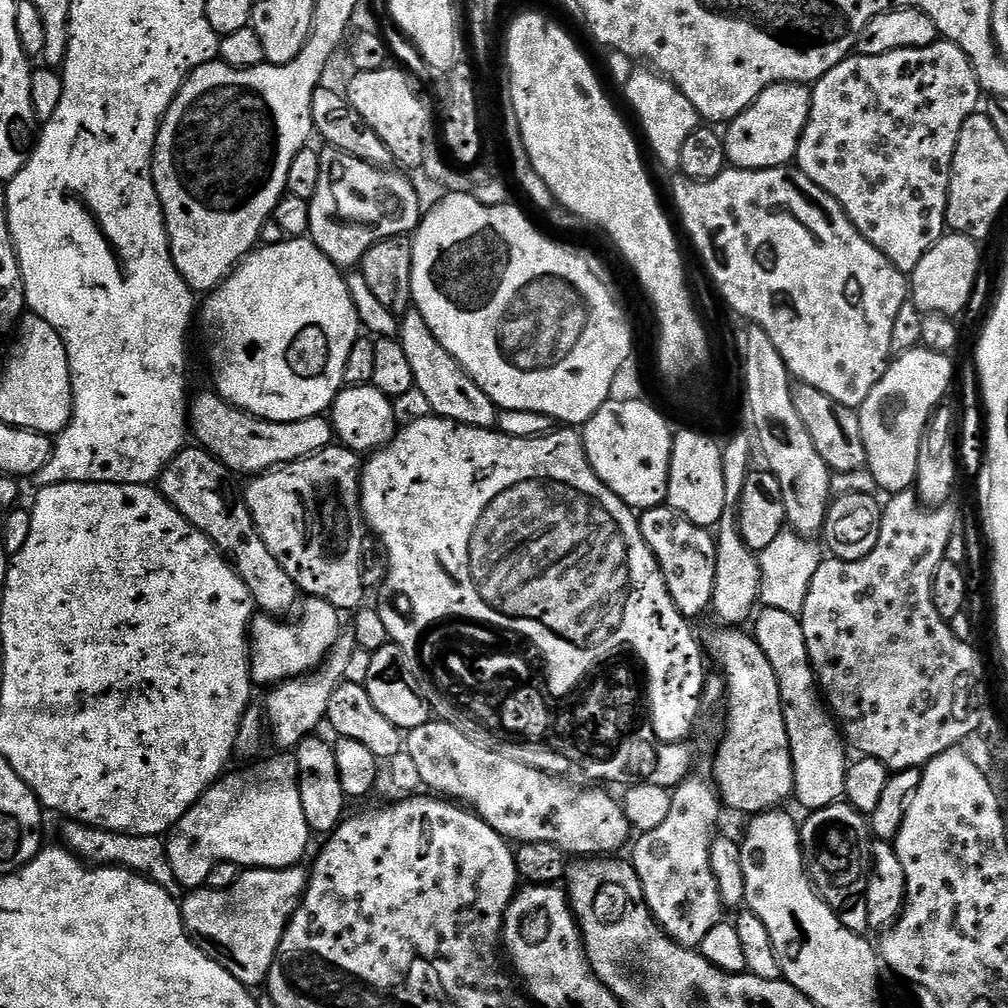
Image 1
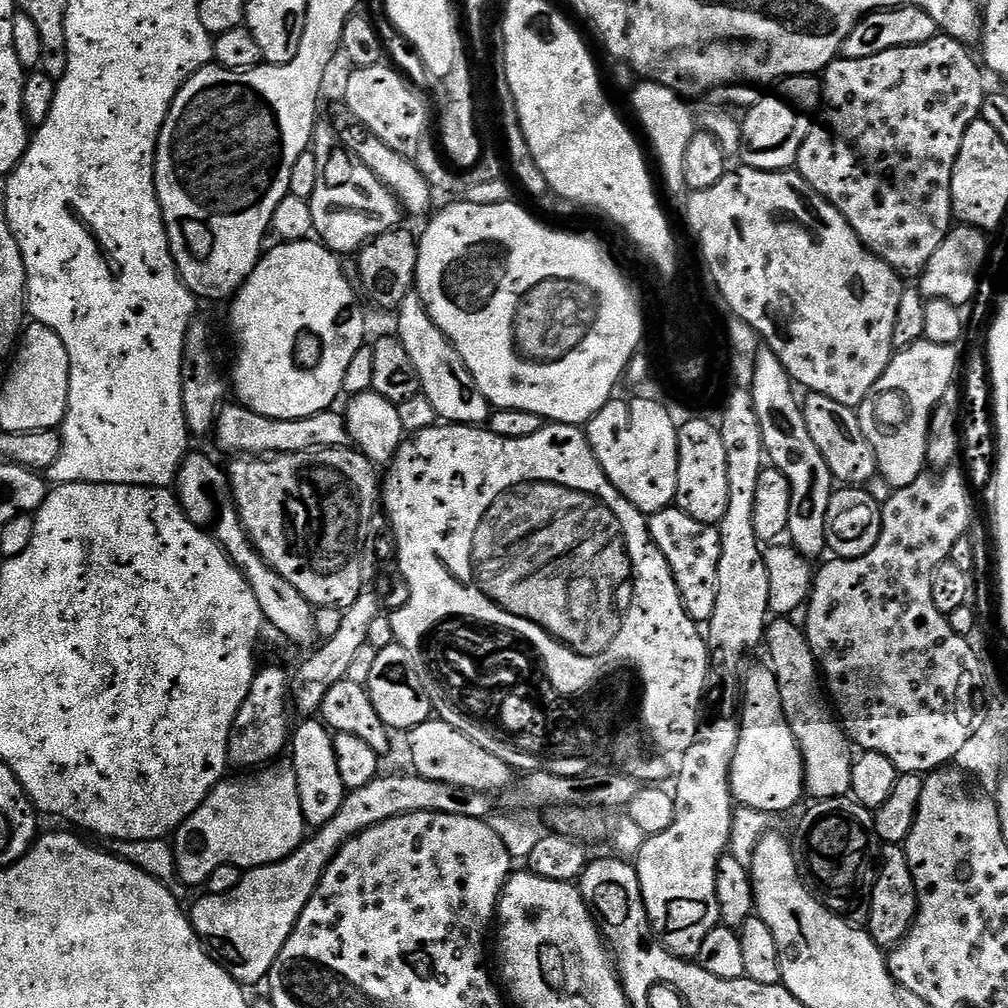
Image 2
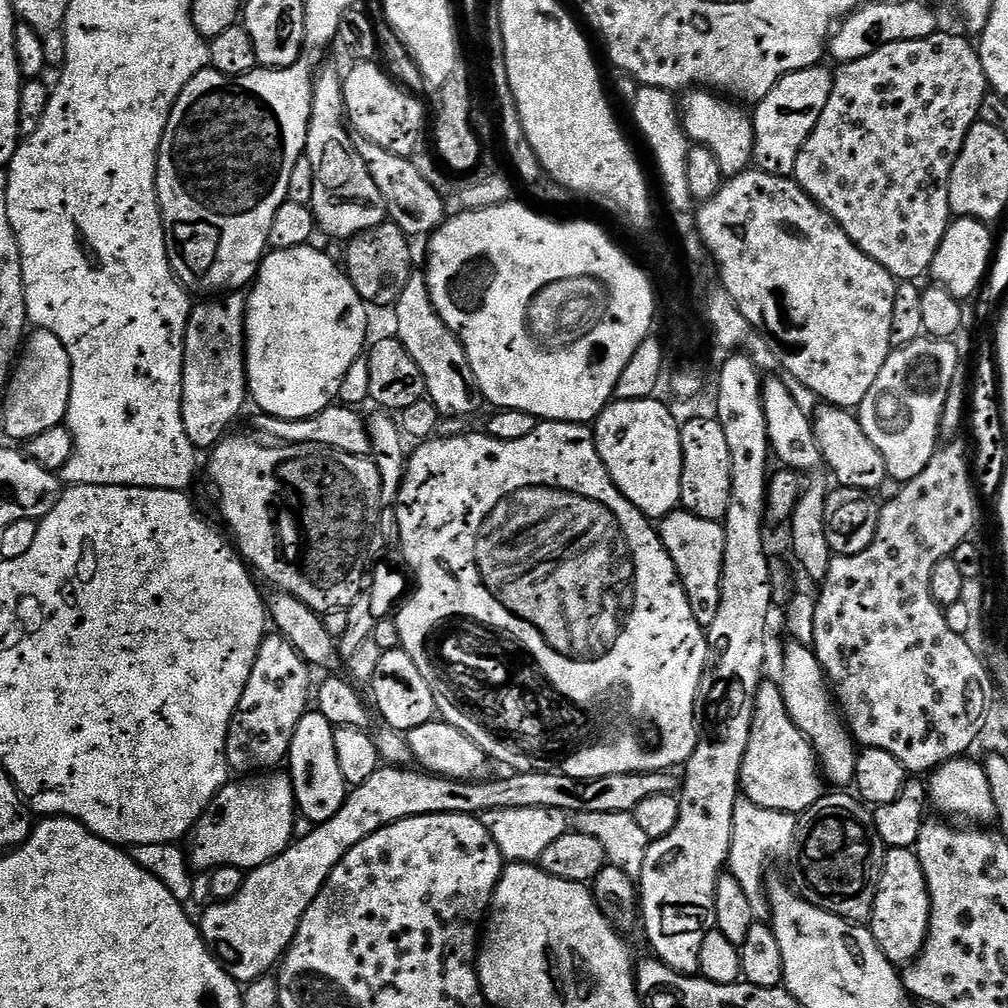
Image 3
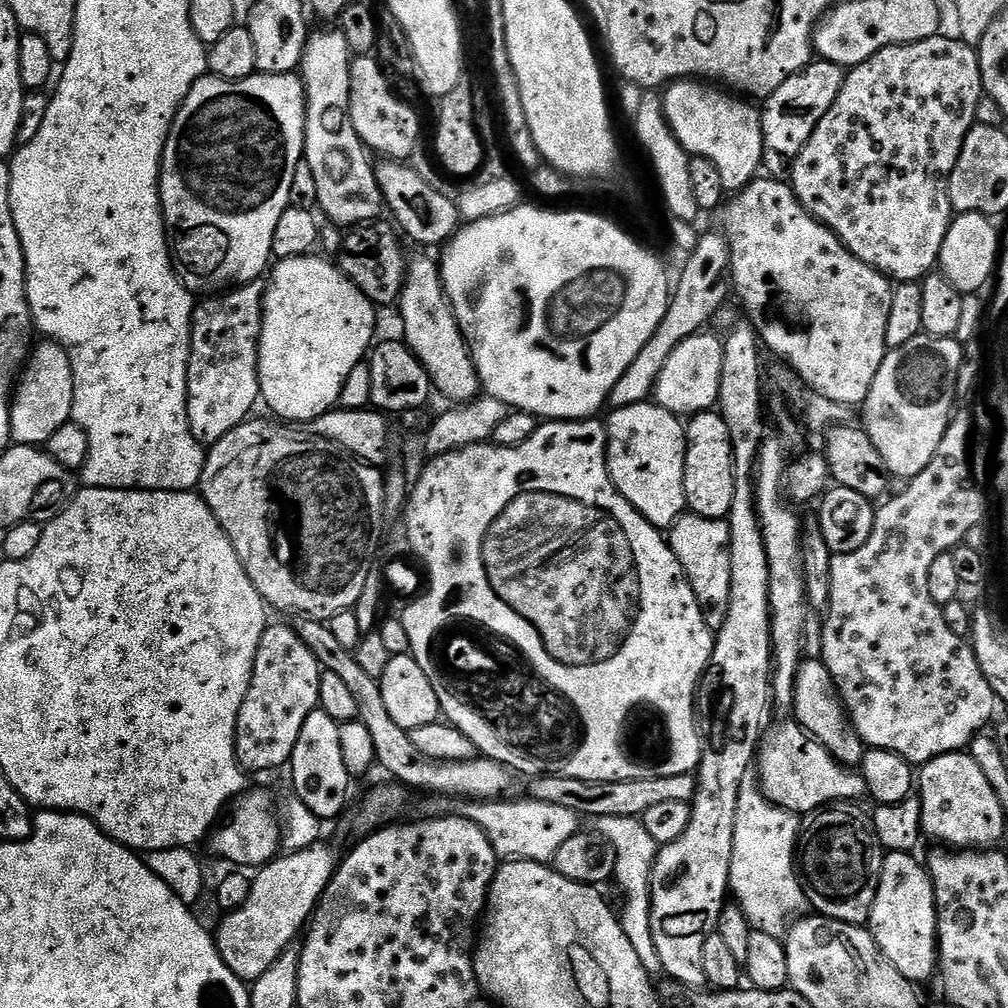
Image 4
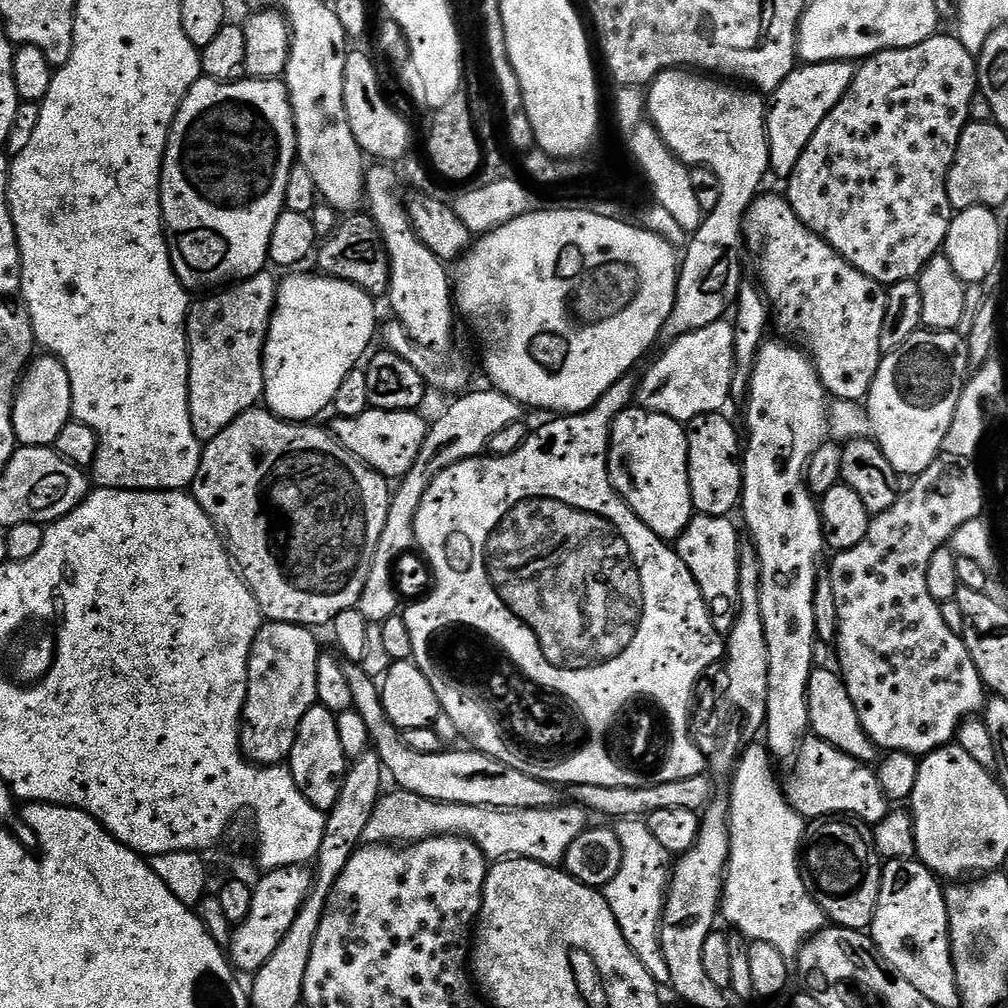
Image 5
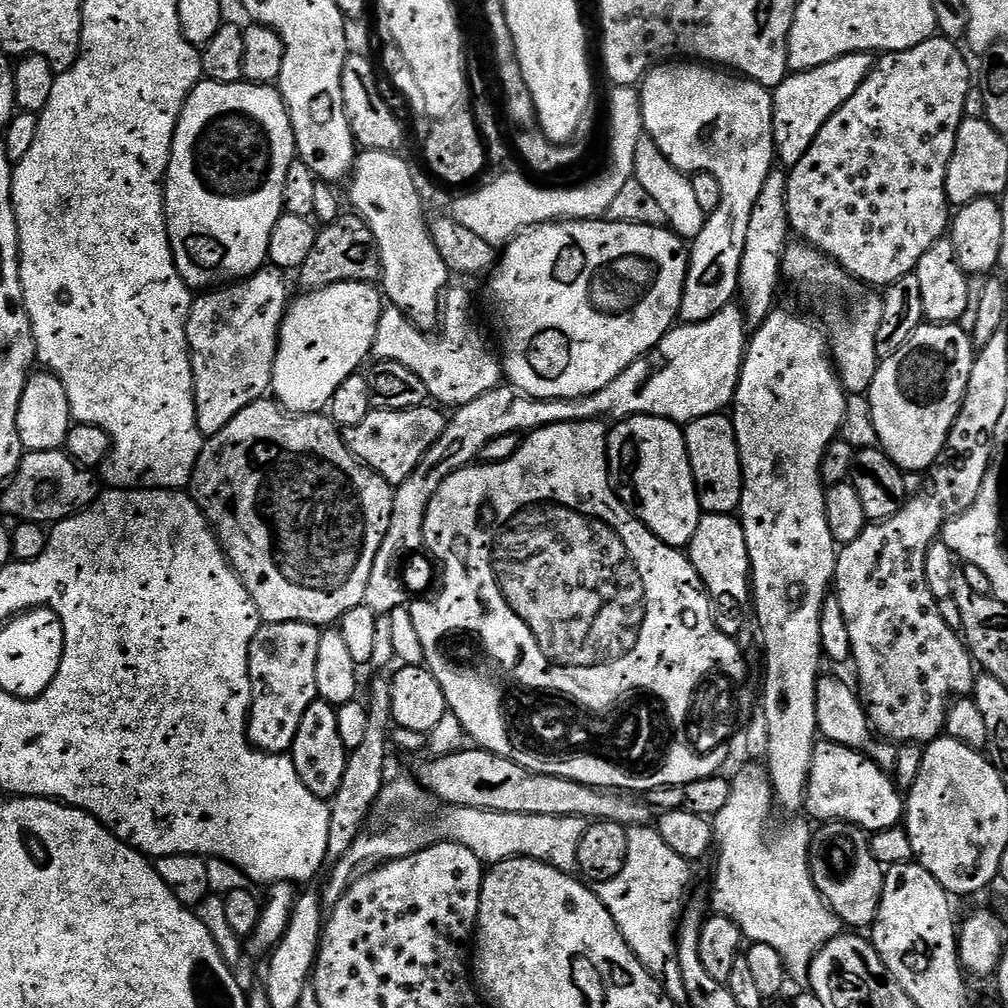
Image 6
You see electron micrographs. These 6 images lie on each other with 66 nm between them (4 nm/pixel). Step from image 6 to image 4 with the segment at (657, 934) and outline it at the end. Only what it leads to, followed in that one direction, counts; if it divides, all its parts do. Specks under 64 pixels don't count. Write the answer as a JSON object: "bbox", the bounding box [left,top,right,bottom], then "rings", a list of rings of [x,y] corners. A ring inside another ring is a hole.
{"bbox":[590,816,664,974],"rings":[[[593,816],[590,820],[590,828],[602,838],[606,838],[610,846],[614,846],[616,859],[614,884],[620,887],[620,892],[624,895],[624,909],[619,909],[618,915],[622,930],[626,930],[626,938],[630,938],[630,946],[634,946],[638,958],[642,958],[642,966],[646,966],[650,974],[663,973],[664,967],[658,958],[652,933],[652,871],[658,851],[654,838],[650,838],[644,821],[640,818]]]}

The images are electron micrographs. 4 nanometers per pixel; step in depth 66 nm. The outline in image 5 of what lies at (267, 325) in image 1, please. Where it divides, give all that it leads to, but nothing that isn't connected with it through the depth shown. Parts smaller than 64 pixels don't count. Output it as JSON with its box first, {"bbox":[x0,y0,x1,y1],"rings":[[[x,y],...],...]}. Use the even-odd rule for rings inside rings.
{"bbox":[262,270,378,422],"rings":[[[304,270],[285,275],[288,277],[279,281],[276,290],[276,309],[272,312],[268,337],[264,343],[262,400],[268,411],[282,420],[312,422],[317,419],[315,416],[329,411],[332,408],[334,394],[338,394],[338,386],[342,386],[342,378],[346,378],[346,374],[350,374],[350,370],[358,367],[369,355],[368,347],[371,346],[372,339],[375,336],[377,339],[378,336],[377,301],[373,297],[362,291],[357,284],[336,280],[323,274],[315,275],[307,276]]]}

